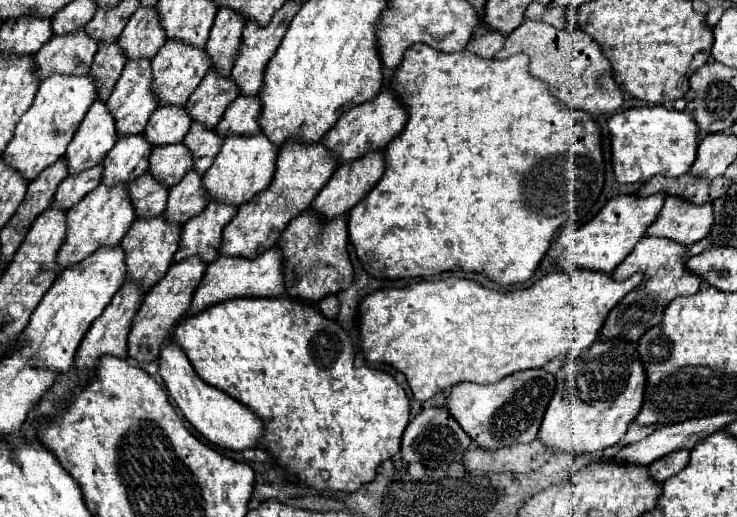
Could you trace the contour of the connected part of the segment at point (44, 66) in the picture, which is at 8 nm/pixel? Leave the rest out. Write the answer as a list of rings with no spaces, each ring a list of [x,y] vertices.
[[[83,29],[65,35],[53,35],[35,55],[39,77],[47,79],[51,73],[85,75],[91,69],[97,53],[97,39]]]

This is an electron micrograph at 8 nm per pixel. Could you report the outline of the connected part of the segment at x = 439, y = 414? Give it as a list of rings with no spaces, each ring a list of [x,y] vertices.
[[[429,407],[425,411],[421,411],[419,415],[415,415],[405,433],[403,433],[403,443],[401,443],[401,453],[403,453],[403,461],[405,463],[413,463],[419,461],[425,467],[447,467],[453,461],[459,461],[463,457],[463,453],[467,451],[471,439],[469,435],[461,429],[461,425],[451,417],[447,407]]]

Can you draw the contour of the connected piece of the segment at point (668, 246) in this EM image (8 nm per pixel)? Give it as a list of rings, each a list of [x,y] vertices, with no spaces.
[[[643,237],[635,249],[631,251],[631,255],[627,255],[627,259],[617,265],[617,269],[613,271],[613,279],[617,281],[625,281],[629,279],[633,273],[643,271],[645,279],[643,283],[631,293],[631,297],[625,297],[619,301],[619,305],[609,313],[603,329],[601,329],[601,337],[621,337],[627,341],[639,341],[641,335],[649,329],[655,327],[657,323],[661,323],[663,319],[663,311],[665,307],[681,295],[695,295],[701,287],[701,277],[693,275],[693,271],[687,269],[687,247],[673,243],[671,239],[659,239],[659,237]]]

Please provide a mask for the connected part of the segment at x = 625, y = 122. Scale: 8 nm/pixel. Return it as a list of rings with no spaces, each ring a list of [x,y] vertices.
[[[663,105],[631,107],[613,115],[607,121],[607,127],[611,133],[611,163],[619,183],[649,181],[659,173],[677,177],[689,173],[691,165],[695,163],[699,127],[687,111],[667,109]]]

